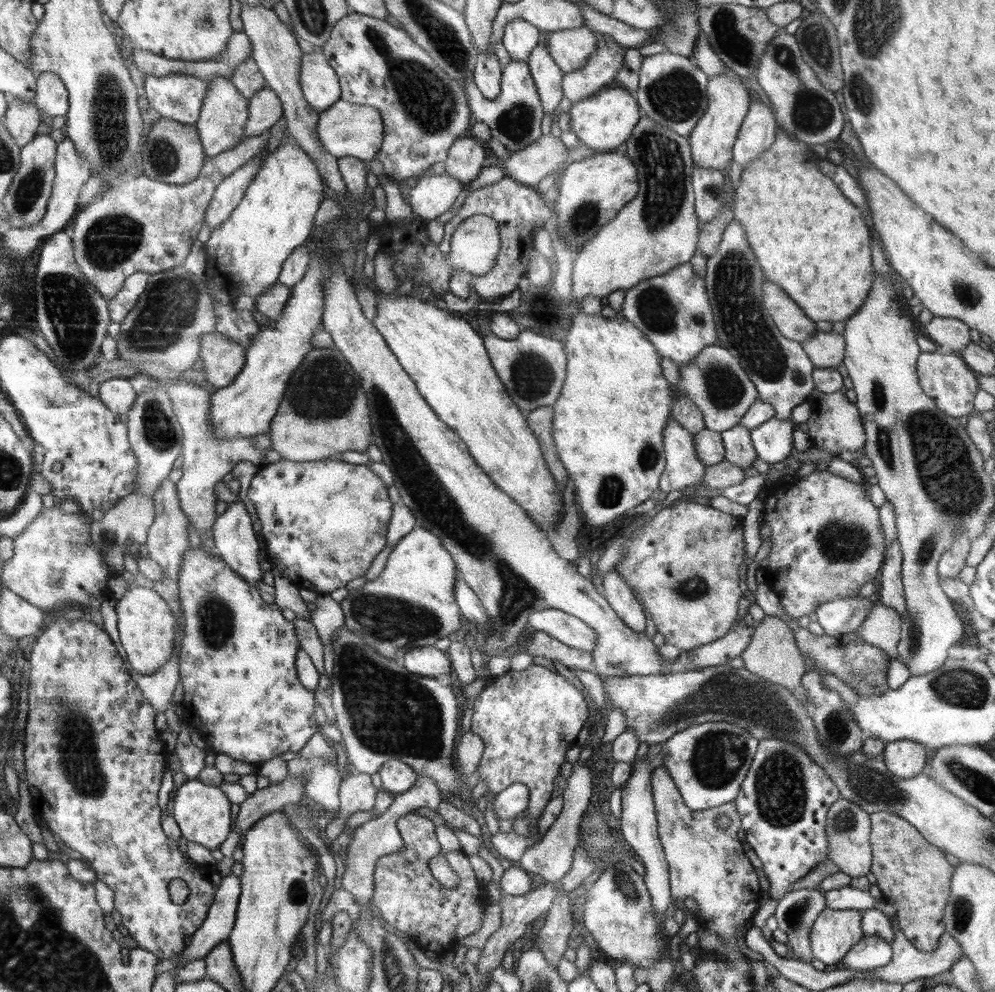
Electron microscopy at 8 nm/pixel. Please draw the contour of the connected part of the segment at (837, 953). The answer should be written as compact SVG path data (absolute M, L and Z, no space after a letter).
M826 907L814 921L810 931L813 957L824 964L838 964L863 937L861 911L834 910Z

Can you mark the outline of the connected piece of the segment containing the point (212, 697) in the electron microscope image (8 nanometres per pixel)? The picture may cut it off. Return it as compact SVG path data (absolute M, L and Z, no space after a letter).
M194 543L184 555L181 569L179 570L179 601L182 612L184 612L185 627L182 640L181 653L179 656L179 675L184 687L184 698L180 702L183 707L184 722L192 730L198 731L206 741L208 748L216 751L216 754L226 754L230 758L246 762L248 764L262 764L274 757L282 756L290 751L298 753L308 743L310 737L319 731L317 702L314 698L314 691L309 691L297 677L295 660L300 645L297 634L294 631L293 621L288 621L282 615L282 611L275 603L266 603L260 597L256 586L247 582L237 572L234 572L220 557L211 550L206 550Z

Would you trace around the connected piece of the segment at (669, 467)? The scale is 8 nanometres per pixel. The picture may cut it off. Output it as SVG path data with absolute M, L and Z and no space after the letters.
M670 419L663 428L665 469L659 478L661 492L684 490L686 487L700 488L705 473L704 463L697 457L694 434Z

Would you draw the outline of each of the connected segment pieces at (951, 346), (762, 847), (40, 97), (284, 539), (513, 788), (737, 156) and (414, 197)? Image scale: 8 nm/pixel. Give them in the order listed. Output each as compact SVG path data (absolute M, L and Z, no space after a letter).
M933 316L924 326L928 339L941 350L962 352L975 339L975 335L968 325L957 318L942 318Z
M777 738L759 739L753 762L740 789L733 801L740 816L740 828L746 833L745 842L750 844L763 864L770 883L770 898L780 900L788 893L792 883L807 876L819 862L829 858L826 818L828 810L841 795L822 766L814 763L802 748Z
M43 72L37 76L33 102L42 113L50 116L68 116L69 92L62 79L53 72Z
M336 458L312 462L281 459L260 467L248 488L248 498L262 524L265 550L288 571L296 572L296 585L317 594L344 588L351 580L365 576L372 561L386 547L392 501L387 487L366 465L350 464Z
M516 782L502 790L494 798L493 812L498 822L516 820L528 807L528 788Z
M753 94L751 97L752 100L750 101L747 115L739 128L739 133L733 146L732 162L740 164L742 167L747 166L751 160L760 158L762 153L770 148L770 145L774 142L778 127L775 114L770 107L762 103L756 95Z
M446 172L441 175L426 173L410 189L408 202L414 215L429 222L451 210L462 187L458 179Z

